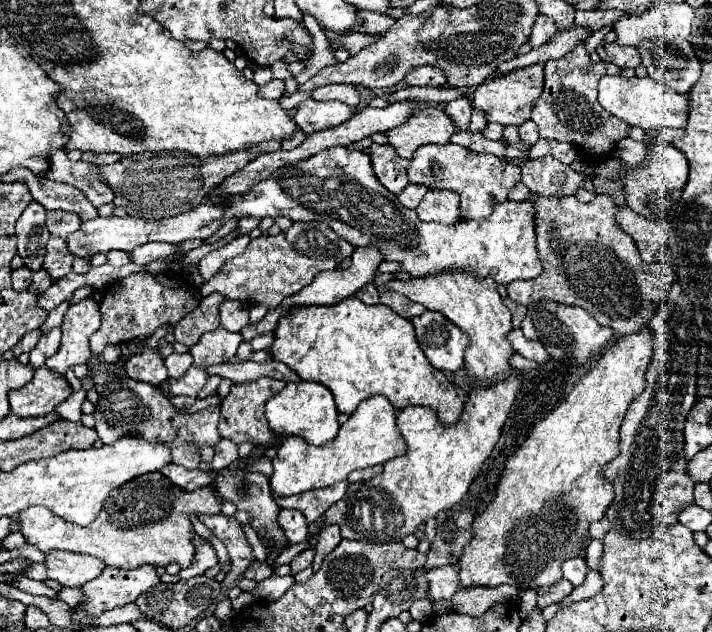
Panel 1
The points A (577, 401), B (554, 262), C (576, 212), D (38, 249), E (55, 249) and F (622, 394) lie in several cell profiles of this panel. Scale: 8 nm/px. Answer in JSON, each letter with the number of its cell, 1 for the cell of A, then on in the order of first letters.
{"A":1,"B":2,"C":2,"D":3,"E":4,"F":1}

